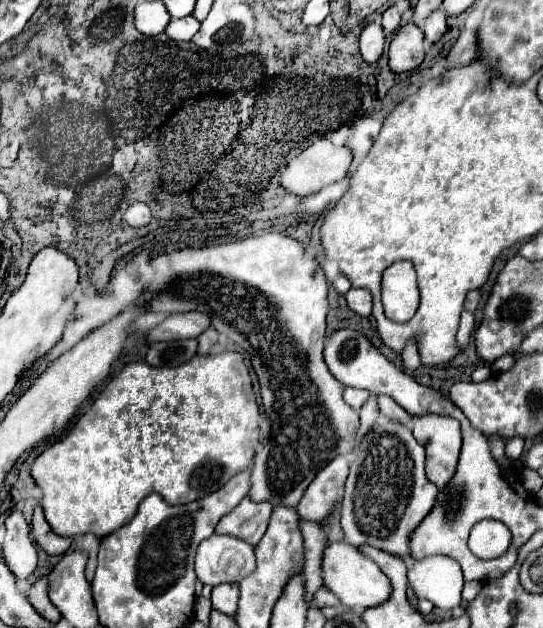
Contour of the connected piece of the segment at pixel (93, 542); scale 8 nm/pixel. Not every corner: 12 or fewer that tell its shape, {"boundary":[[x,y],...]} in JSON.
{"boundary":[[84,536],[82,550],[88,553],[86,579],[94,579],[100,540]]}

